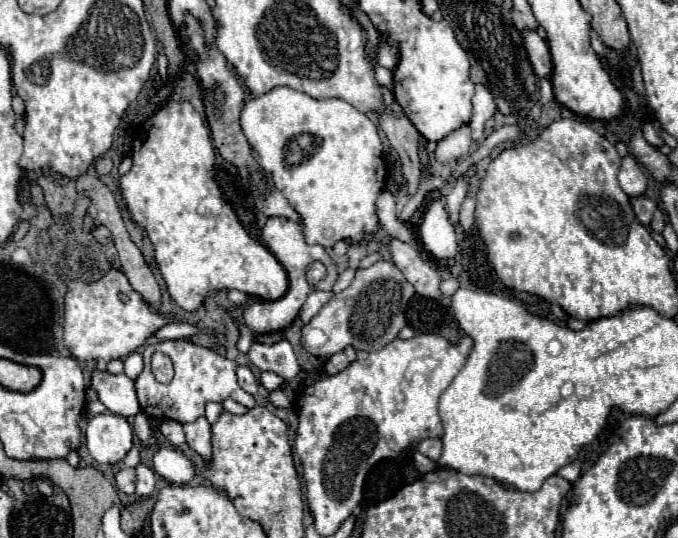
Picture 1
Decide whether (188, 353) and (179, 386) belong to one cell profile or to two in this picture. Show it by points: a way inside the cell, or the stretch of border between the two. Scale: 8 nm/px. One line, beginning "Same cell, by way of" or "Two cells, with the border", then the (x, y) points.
Same cell, by way of (188, 371)

